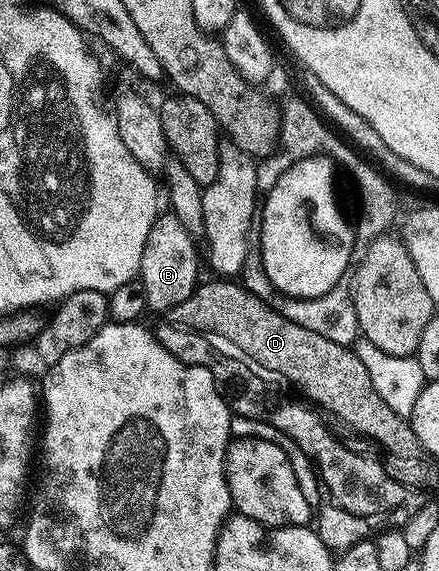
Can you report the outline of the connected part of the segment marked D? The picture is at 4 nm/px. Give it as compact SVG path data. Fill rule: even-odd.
M204 280L196 285L193 295L189 295L185 303L177 303L177 307L166 313L166 320L207 337L209 343L213 343L213 347L221 351L221 355L246 363L257 375L286 383L288 386L291 384L293 388L300 389L308 397L304 398L312 406L318 407L324 414L332 413L337 420L344 421L349 428L363 433L364 438L379 437L379 441L383 441L387 449L395 449L399 457L415 457L419 444L417 435L413 435L410 420L397 416L393 407L389 407L389 403L385 403L381 395L377 395L377 390L373 388L373 383L369 379L369 371L365 371L365 363L357 359L354 348L333 343L333 339L325 339L325 335L317 335L317 331L309 331L309 327L300 327L299 324L293 323L278 308L275 310L273 306L266 305L257 294L242 289L237 283L238 280L215 280L219 281Z

